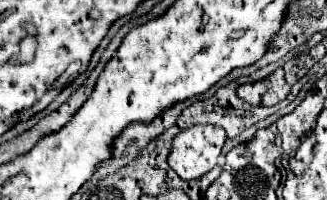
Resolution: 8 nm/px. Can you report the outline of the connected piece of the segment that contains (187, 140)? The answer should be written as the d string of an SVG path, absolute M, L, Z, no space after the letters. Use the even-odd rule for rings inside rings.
M194 125L180 131L168 155L168 165L178 167L178 177L182 181L192 181L208 173L218 161L220 149L226 141L226 131L214 125ZM196 127L204 127L204 133L196 133Z

